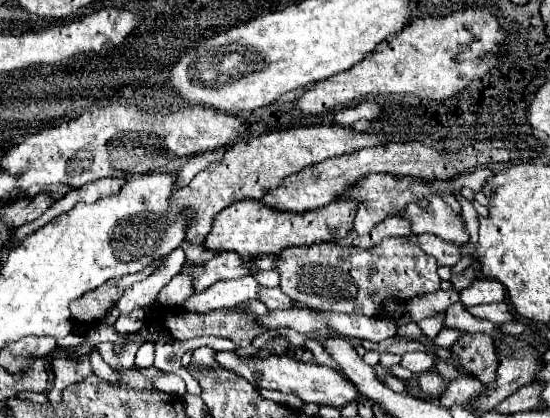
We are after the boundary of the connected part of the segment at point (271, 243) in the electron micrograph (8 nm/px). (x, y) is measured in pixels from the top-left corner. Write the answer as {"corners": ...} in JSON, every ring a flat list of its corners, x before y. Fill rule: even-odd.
{"corners":[[243,198,243,202,233,202,227,206,227,210,219,212,219,218,215,218,211,232,205,238,205,246,211,250,233,250,243,258,251,256,263,256,263,254,275,254,279,250,291,248,291,246,303,246,323,240,337,240,341,242,347,232,353,228,353,216,355,206,359,202,351,202,351,198,339,198,327,206,305,210,305,212,283,212,283,210,263,210,259,206,259,200]]}

